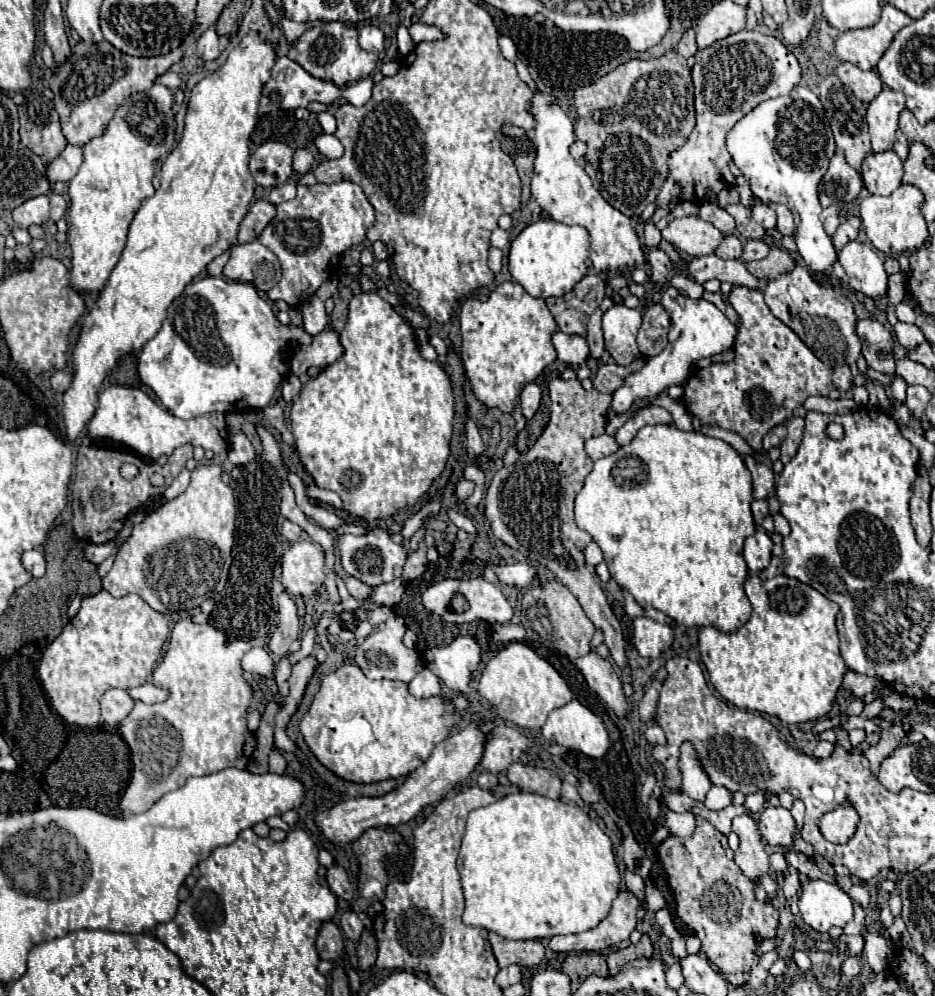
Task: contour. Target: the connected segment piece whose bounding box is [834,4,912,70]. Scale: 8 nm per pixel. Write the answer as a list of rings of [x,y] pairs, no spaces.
[[[884,4],[880,22],[870,28],[842,32],[836,40],[834,54],[840,62],[852,62],[860,70],[872,70],[892,44],[896,32],[900,32],[900,28],[908,26],[910,22],[910,16],[890,4]]]

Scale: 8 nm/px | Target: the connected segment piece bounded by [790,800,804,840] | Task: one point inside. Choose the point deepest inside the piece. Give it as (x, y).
(797, 810)

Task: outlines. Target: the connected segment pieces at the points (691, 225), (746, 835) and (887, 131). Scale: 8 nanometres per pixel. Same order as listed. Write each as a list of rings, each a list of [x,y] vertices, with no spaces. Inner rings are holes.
[[[698,216],[674,218],[662,230],[662,236],[690,258],[712,254],[724,240],[724,234],[718,228]]]
[[[742,814],[742,816],[734,818],[732,830],[740,838],[740,846],[734,852],[736,866],[754,884],[756,900],[770,902],[772,896],[778,894],[778,882],[770,874],[768,854],[764,852],[764,846],[760,842],[760,832],[756,828],[756,822],[752,820],[752,816]]]
[[[888,86],[870,102],[866,112],[866,122],[870,128],[872,150],[886,152],[892,150],[898,130],[898,116],[906,108],[906,100],[902,92],[894,92]]]

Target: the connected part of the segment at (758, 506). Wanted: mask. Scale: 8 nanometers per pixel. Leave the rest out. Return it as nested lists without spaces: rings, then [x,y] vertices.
[[[754,500],[752,502],[752,514],[754,514],[756,526],[762,526],[764,518],[768,516],[768,502],[766,500]]]

